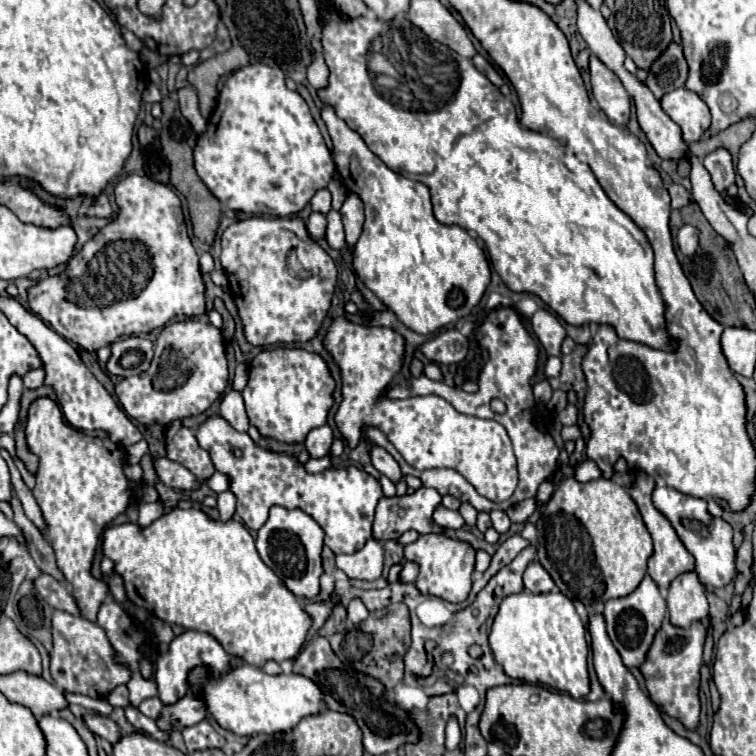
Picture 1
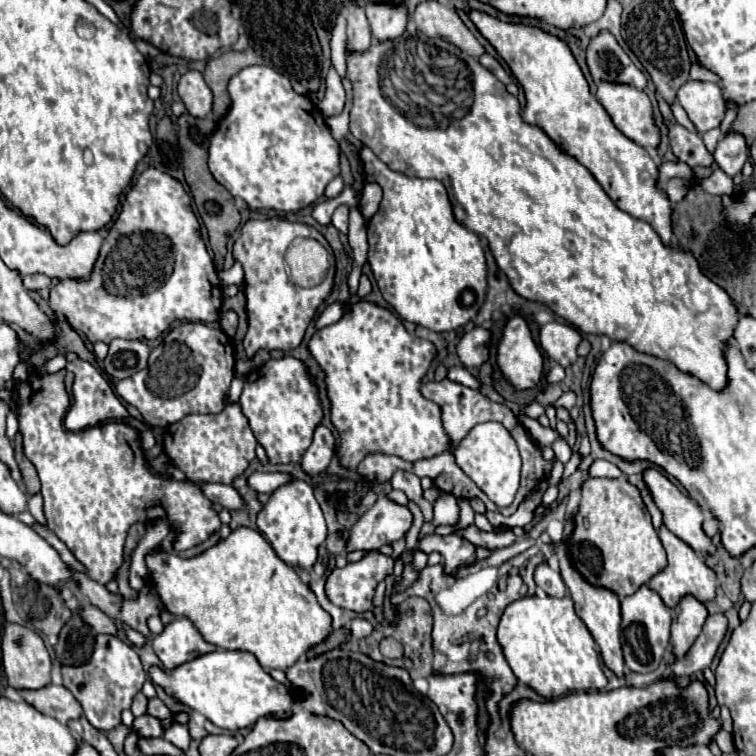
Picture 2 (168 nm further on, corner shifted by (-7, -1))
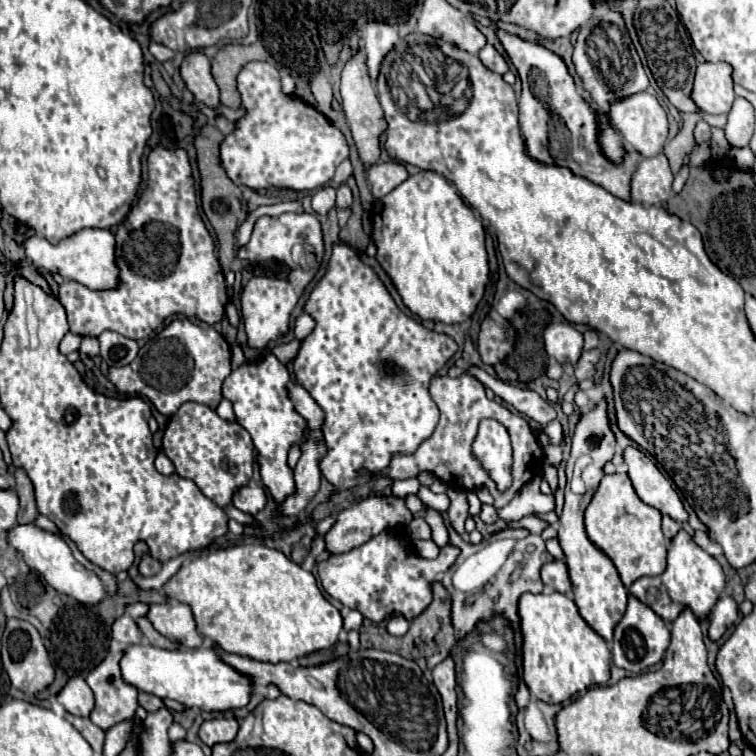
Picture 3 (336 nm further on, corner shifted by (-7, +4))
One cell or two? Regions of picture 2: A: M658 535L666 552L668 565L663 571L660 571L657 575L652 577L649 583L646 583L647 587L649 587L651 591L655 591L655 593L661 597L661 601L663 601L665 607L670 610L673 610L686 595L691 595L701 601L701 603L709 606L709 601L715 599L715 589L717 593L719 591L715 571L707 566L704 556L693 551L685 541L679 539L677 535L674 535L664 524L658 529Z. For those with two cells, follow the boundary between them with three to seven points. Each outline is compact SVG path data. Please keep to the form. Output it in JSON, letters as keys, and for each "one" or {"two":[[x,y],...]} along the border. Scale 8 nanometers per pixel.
{"A":"one"}

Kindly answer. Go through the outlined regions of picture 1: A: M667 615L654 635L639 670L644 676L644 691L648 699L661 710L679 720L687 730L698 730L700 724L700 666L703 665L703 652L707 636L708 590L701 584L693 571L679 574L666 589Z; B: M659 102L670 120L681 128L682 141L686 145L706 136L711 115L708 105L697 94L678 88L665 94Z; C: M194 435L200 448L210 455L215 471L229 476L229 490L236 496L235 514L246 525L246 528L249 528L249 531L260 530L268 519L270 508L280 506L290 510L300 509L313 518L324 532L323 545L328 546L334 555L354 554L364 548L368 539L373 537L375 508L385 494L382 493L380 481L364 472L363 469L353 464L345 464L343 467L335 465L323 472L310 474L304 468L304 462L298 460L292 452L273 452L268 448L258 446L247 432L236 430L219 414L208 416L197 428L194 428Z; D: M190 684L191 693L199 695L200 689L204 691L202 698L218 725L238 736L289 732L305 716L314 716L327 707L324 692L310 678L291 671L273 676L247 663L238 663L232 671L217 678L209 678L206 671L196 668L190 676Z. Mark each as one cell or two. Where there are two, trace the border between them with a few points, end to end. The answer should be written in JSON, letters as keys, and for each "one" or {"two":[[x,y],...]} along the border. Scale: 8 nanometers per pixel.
{"A":{"two":[[668,614],[668,619],[674,625],[680,627],[687,627],[698,619],[706,619]]},"B":"one","C":"one","D":"one"}

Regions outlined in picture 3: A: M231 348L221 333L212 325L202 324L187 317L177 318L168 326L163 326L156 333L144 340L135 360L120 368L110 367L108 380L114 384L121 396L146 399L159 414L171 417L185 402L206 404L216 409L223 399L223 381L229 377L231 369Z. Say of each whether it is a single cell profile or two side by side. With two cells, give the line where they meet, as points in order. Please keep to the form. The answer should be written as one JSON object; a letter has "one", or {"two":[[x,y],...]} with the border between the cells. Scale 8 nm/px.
{"A":"one"}

